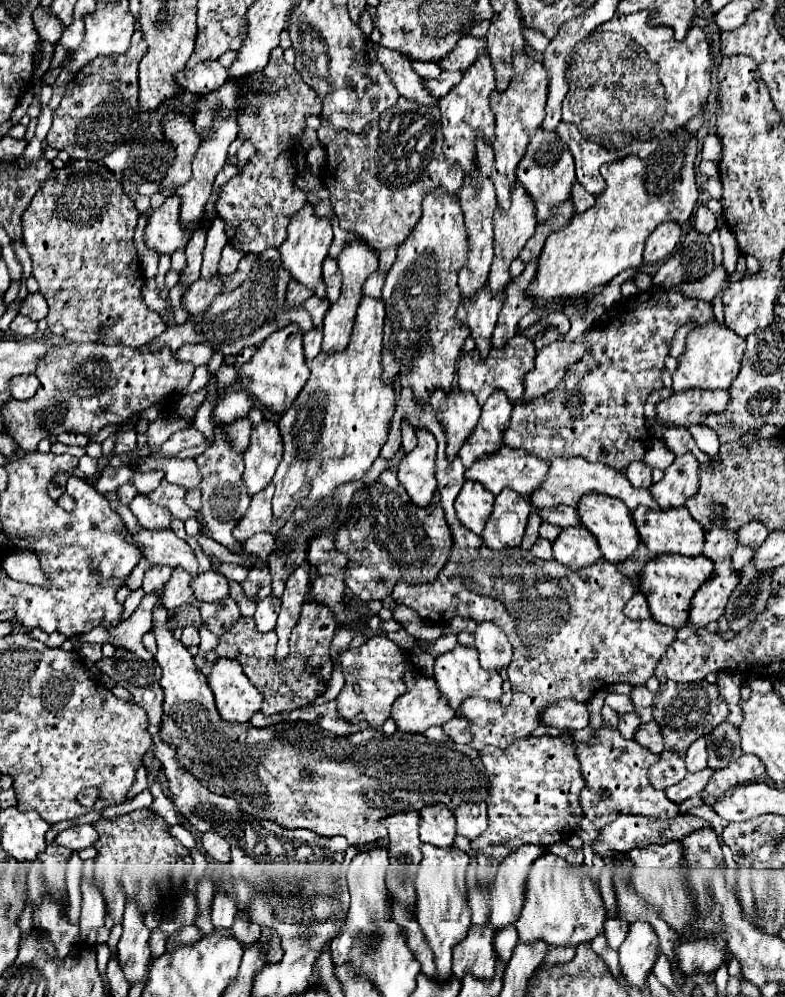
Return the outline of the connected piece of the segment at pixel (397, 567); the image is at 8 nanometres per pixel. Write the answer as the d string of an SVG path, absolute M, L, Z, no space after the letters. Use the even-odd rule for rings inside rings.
M386 469L376 479L376 485L358 489L350 505L358 507L358 517L352 515L350 525L346 523L340 527L336 533L336 549L350 559L344 581L358 599L380 601L392 593L392 587L398 581L430 583L436 579L452 549L452 535L444 519L438 491L428 507L416 507L396 473ZM352 527L360 527L360 531L354 529L352 533Z

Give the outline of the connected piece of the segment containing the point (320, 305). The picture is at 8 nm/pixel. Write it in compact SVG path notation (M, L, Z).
M310 297L306 303L304 303L304 307L306 307L306 311L312 315L312 319L314 319L314 325L316 327L322 327L322 321L324 321L324 315L326 315L326 311L330 309L330 301L328 299L320 299L320 297Z

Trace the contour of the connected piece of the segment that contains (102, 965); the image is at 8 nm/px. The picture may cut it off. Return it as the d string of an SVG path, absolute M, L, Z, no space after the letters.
M104 943L96 945L96 955L98 955L98 971L102 973L102 979L106 979L106 963L110 959L110 949Z

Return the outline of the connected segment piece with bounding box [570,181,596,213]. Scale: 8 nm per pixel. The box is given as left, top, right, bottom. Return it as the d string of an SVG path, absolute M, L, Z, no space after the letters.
M576 181L574 183L574 187L572 187L572 203L574 203L574 209L576 209L576 213L582 213L582 211L588 211L592 205L594 205L594 195L590 195L590 193L586 193L582 187L580 187L580 183Z

